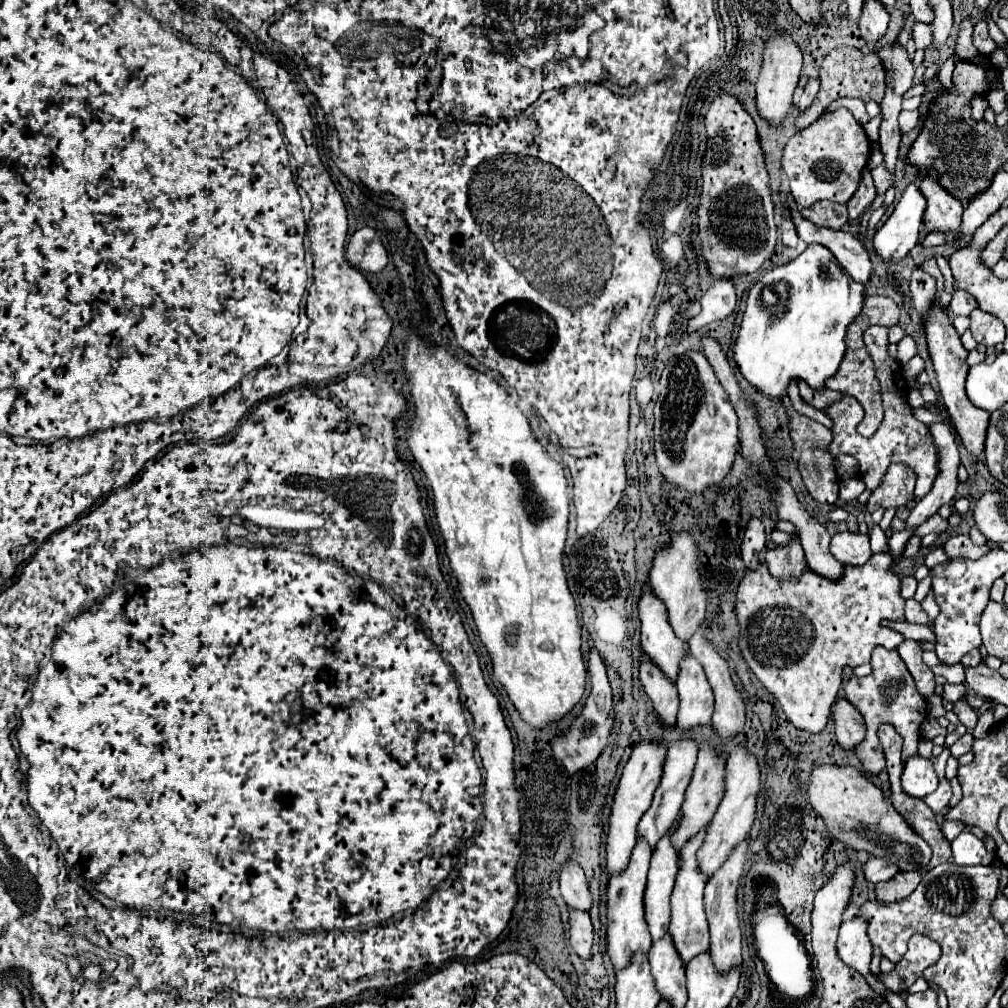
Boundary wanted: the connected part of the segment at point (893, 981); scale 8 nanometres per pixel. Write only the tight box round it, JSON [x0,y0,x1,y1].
[881,934,941,992]

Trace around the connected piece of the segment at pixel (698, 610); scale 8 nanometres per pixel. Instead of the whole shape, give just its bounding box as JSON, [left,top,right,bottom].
[649,534,705,642]

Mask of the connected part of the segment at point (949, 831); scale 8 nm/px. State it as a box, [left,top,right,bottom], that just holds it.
[941,820,965,840]

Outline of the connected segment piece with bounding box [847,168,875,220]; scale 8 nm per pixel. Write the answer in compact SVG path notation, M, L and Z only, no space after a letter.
M865 168L863 174L861 174L861 182L859 182L857 192L855 192L853 198L847 202L847 208L849 208L849 220L859 218L859 216L867 210L867 206L873 202L873 198L875 198L875 184L873 184L871 172Z

